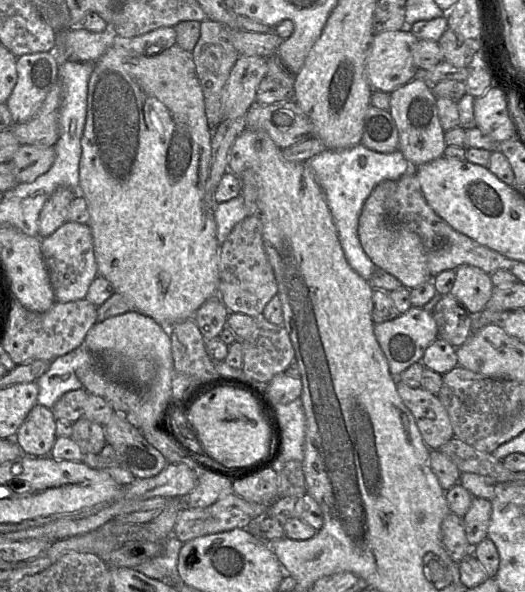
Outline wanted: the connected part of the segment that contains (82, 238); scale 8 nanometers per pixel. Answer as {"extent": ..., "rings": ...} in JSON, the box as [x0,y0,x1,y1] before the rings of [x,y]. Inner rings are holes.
{"extent":[41,221,98,303],"rings":[[[72,221],[63,223],[54,233],[41,238],[41,253],[55,300],[67,303],[85,298],[90,284],[98,274],[89,225]]]}

